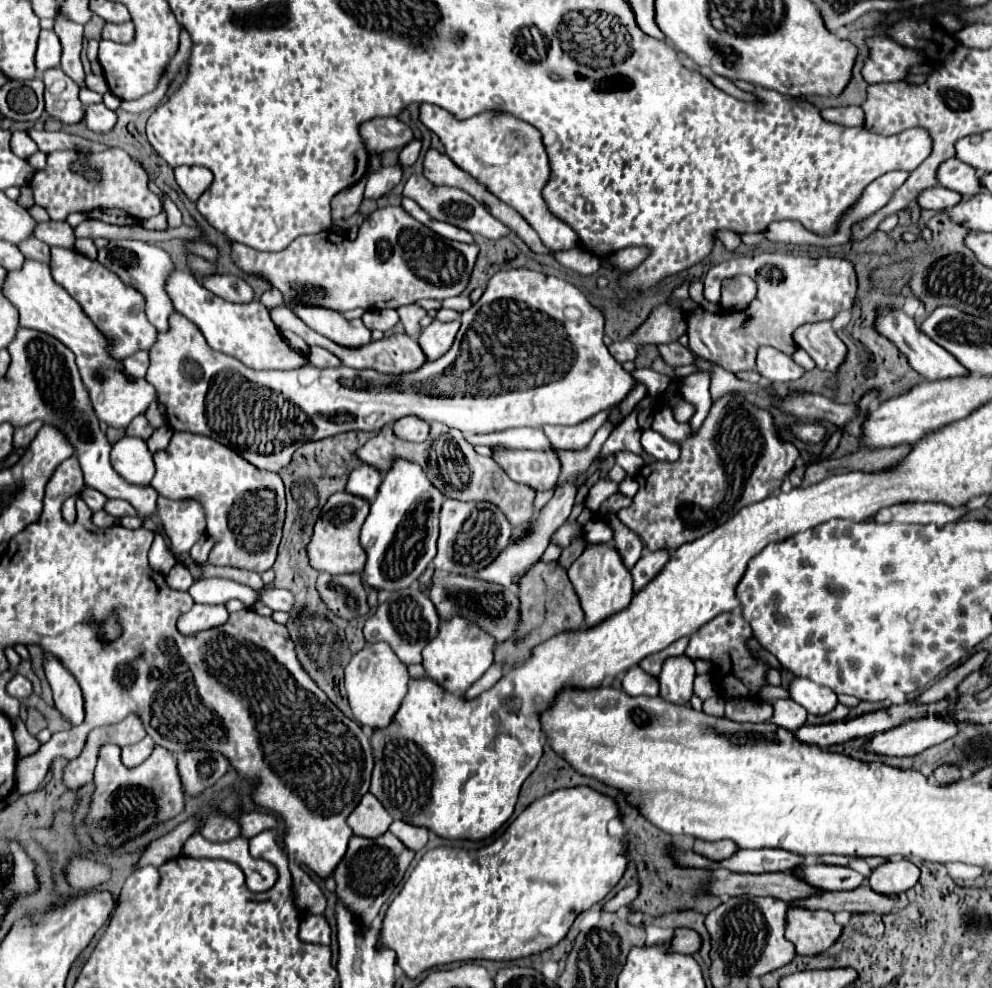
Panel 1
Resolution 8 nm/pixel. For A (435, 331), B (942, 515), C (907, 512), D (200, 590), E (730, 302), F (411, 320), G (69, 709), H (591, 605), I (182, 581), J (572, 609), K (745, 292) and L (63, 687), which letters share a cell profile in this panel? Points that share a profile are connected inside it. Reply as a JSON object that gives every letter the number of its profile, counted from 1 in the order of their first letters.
{"A":1,"B":2,"C":2,"D":3,"E":4,"F":5,"G":6,"H":7,"I":8,"J":9,"K":4,"L":6}

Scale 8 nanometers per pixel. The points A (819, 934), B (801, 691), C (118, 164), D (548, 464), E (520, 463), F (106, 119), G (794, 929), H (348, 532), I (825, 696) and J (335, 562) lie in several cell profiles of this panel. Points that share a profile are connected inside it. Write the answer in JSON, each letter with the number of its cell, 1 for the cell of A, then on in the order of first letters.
{"A":1,"B":2,"C":3,"D":4,"E":4,"F":5,"G":1,"H":6,"I":2,"J":6}

